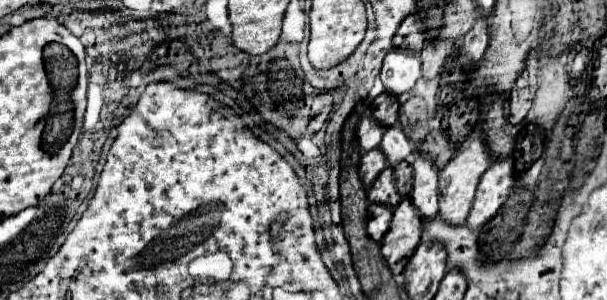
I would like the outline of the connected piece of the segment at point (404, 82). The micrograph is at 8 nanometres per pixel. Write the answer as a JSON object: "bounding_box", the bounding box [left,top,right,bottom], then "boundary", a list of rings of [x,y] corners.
{"bounding_box":[380,48,422,96],"boundary":[[[392,48],[382,64],[380,80],[388,94],[400,96],[406,90],[412,90],[416,80],[422,76],[420,58],[412,50]]]}

